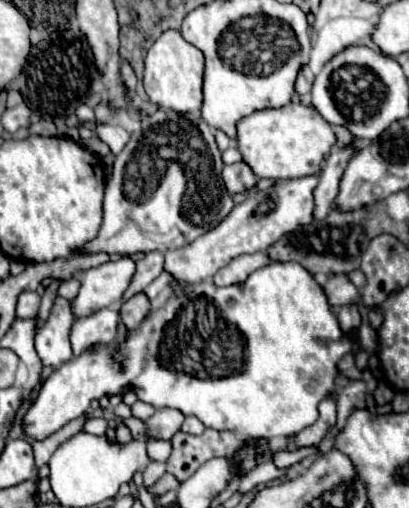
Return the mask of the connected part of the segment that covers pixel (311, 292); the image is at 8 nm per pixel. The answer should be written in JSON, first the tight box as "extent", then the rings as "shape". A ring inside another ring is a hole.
{"extent":[23,261,355,441],"shape":[[[275,261],[253,271],[247,281],[239,285],[187,285],[179,295],[171,295],[165,305],[151,311],[117,347],[93,347],[65,361],[43,383],[37,401],[23,419],[23,427],[27,437],[37,441],[45,439],[71,419],[81,417],[93,399],[133,389],[139,400],[157,409],[171,407],[179,409],[183,415],[195,415],[211,429],[235,431],[245,439],[287,437],[315,423],[319,401],[335,389],[333,381],[339,373],[337,361],[351,351],[355,341],[355,337],[343,337],[339,321],[313,275],[299,263]],[[227,329],[235,329],[235,333],[239,331],[243,337],[227,337]]]}

